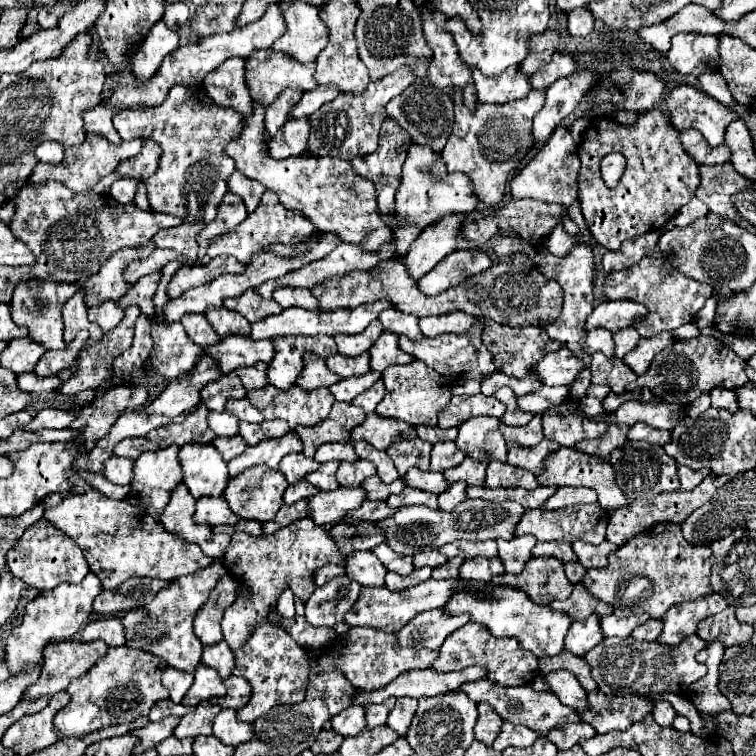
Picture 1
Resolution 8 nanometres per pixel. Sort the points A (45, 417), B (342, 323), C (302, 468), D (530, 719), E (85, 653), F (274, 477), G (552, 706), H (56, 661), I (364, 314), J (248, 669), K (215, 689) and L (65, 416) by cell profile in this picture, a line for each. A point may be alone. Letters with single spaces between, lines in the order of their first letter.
A L
B I
C
D G
E H
F
J
K

